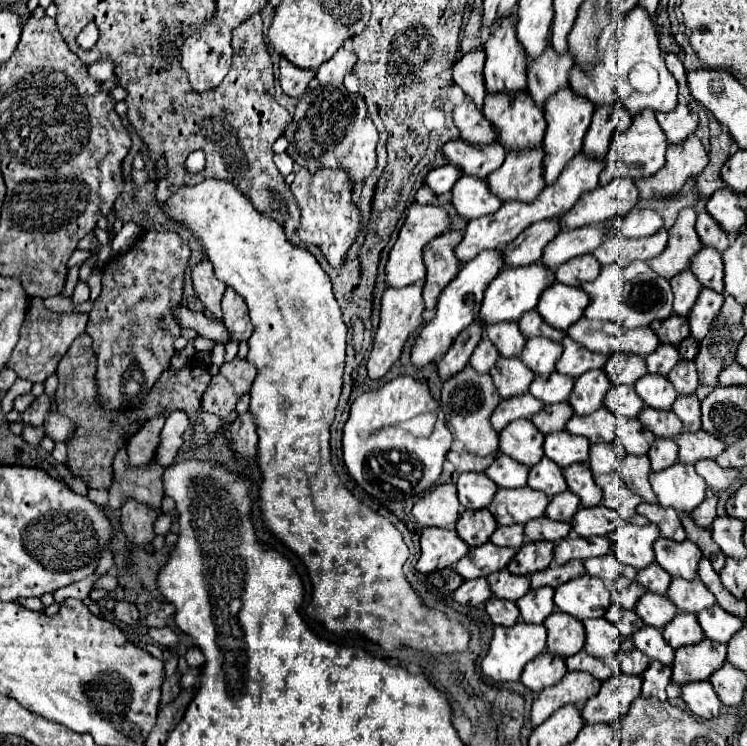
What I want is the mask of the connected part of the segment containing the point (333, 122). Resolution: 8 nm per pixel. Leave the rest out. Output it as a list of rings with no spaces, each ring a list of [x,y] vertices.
[[[320,85],[308,89],[296,103],[292,123],[284,131],[288,139],[288,155],[310,171],[328,167],[328,169],[346,169],[354,183],[364,181],[376,167],[376,145],[378,131],[366,111],[364,99],[360,93],[348,93],[342,85]]]

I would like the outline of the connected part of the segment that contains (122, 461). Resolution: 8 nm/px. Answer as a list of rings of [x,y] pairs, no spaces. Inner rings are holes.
[[[122,447],[114,459],[114,483],[108,490],[107,507],[114,511],[121,508],[121,503],[127,498],[148,503],[160,509],[164,491],[162,491],[162,469],[155,461],[132,467]]]

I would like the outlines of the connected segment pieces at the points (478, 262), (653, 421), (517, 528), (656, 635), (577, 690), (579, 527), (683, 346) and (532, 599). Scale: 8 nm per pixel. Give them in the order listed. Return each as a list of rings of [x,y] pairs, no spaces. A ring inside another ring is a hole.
[[[482,251],[472,261],[464,263],[460,273],[452,279],[452,283],[442,291],[436,307],[436,317],[422,329],[420,337],[416,339],[416,345],[412,349],[412,363],[416,367],[424,367],[432,361],[442,359],[442,355],[452,345],[454,337],[458,337],[460,331],[464,331],[474,319],[478,319],[478,307],[482,307],[484,291],[490,285],[490,281],[502,271],[502,251]]]
[[[644,407],[638,415],[644,427],[648,427],[656,437],[676,437],[682,431],[682,421],[676,417],[674,411],[660,411]]]
[[[506,525],[506,527],[498,527],[490,541],[494,545],[500,545],[500,547],[512,547],[512,549],[520,549],[524,545],[524,525]]]
[[[644,625],[642,629],[638,629],[632,635],[632,639],[634,639],[634,645],[638,649],[642,649],[642,653],[646,653],[650,659],[656,659],[656,661],[660,661],[664,665],[672,665],[674,649],[664,641],[660,629]]]
[[[568,671],[562,681],[554,687],[544,689],[532,703],[530,721],[532,727],[538,727],[546,717],[550,717],[560,707],[572,703],[582,707],[590,697],[594,697],[600,689],[600,681],[584,671]]]
[[[604,505],[580,507],[572,517],[572,529],[586,539],[594,535],[608,535],[614,529],[616,519],[618,519],[618,513],[610,511]]]
[[[686,337],[686,339],[678,345],[678,349],[680,349],[682,359],[694,359],[694,357],[698,355],[698,341],[696,341],[694,337]]]
[[[540,587],[530,589],[522,599],[516,601],[522,621],[526,623],[542,623],[546,615],[554,611],[554,589],[552,587]]]

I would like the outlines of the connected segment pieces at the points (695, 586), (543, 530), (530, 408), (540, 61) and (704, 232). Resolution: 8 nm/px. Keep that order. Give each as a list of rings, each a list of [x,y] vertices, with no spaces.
[[[672,577],[672,583],[666,593],[680,611],[688,613],[700,613],[706,607],[712,607],[716,603],[716,597],[706,589],[706,585],[696,577],[692,581]]]
[[[546,515],[538,517],[538,519],[530,519],[530,523],[526,523],[526,537],[530,541],[560,541],[570,533],[570,523],[566,521],[552,521]]]
[[[530,393],[502,399],[492,413],[492,427],[500,433],[514,419],[530,419],[536,411],[542,409],[542,405],[544,403],[534,399]]]
[[[552,43],[540,57],[528,63],[526,69],[528,93],[538,103],[538,107],[544,107],[544,101],[550,95],[554,95],[560,87],[568,85],[568,71],[572,65],[574,65],[572,55],[568,51],[564,55],[556,53]]]
[[[700,209],[700,211],[698,211],[696,233],[698,233],[700,241],[702,241],[706,247],[714,247],[714,249],[718,249],[720,253],[726,251],[726,247],[730,245],[726,231],[720,229],[718,221],[716,221],[706,209]]]

